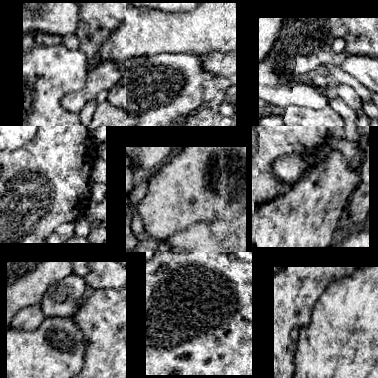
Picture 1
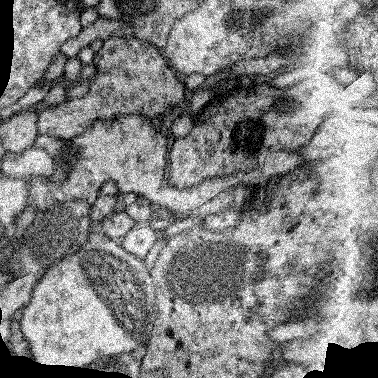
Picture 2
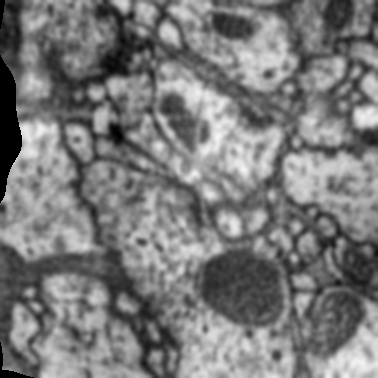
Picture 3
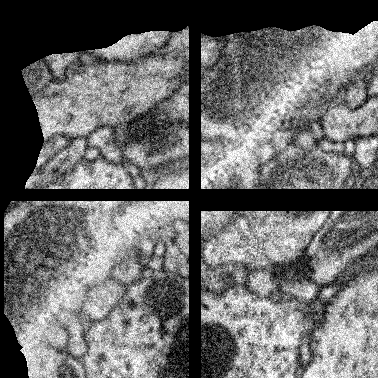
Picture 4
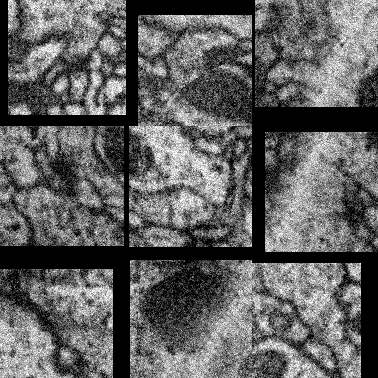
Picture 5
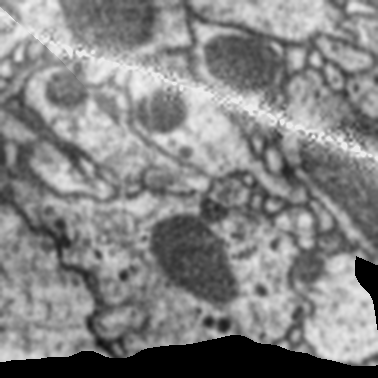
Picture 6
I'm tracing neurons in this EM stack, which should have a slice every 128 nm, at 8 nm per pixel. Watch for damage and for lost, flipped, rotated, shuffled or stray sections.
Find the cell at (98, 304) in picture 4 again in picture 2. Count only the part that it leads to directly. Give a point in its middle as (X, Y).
(116, 226)

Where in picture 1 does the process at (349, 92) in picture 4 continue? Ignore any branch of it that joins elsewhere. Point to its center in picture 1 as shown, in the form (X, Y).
(370, 71)

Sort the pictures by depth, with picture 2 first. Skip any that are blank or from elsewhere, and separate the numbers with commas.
2, 3, 5, 1, 6, 4

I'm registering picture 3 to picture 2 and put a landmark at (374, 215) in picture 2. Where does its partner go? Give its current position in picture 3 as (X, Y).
(86, 260)

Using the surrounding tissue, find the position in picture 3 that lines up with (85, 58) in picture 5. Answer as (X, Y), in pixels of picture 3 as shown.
(107, 47)

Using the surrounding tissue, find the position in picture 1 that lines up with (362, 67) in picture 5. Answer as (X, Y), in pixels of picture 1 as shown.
(34, 62)

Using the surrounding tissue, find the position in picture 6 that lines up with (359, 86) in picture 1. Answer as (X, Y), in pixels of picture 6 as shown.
(7, 42)

